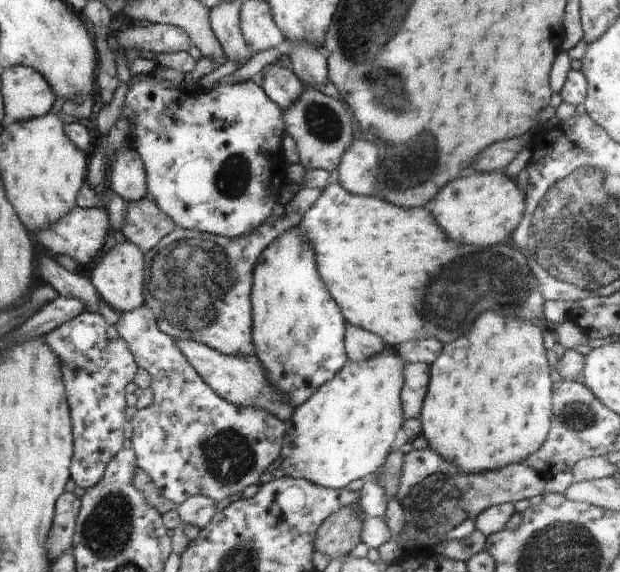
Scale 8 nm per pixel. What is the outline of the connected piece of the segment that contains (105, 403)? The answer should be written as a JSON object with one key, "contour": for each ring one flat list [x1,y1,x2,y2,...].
{"contour":[[90,311,79,313,73,320,60,324,44,336,47,344,59,359,71,417,73,456,70,475,78,487,94,487,103,476,108,462,124,447,126,385,134,379,139,368,128,344,120,337,115,326,109,325,102,314]]}

